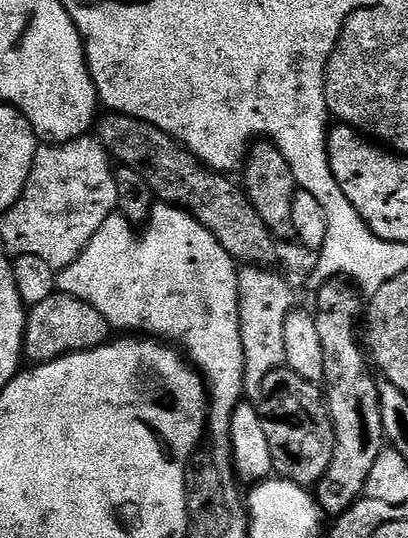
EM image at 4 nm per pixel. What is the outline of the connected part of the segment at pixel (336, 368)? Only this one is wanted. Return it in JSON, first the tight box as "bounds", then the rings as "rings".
{"bounds":[314,278,386,518],"rings":[[[343,278],[327,280],[319,285],[316,296],[316,308],[314,315],[318,326],[318,338],[322,341],[322,352],[324,354],[324,380],[326,381],[326,399],[328,409],[332,415],[332,425],[336,431],[336,449],[334,458],[330,462],[330,470],[315,485],[314,495],[323,511],[339,518],[353,508],[356,501],[364,496],[364,487],[370,470],[377,461],[379,452],[386,447],[386,437],[382,426],[382,410],[380,409],[380,384],[377,373],[370,363],[369,353],[360,345],[360,336],[356,333],[356,327],[361,327],[362,317],[366,312],[366,300],[359,288],[353,286]]]}

